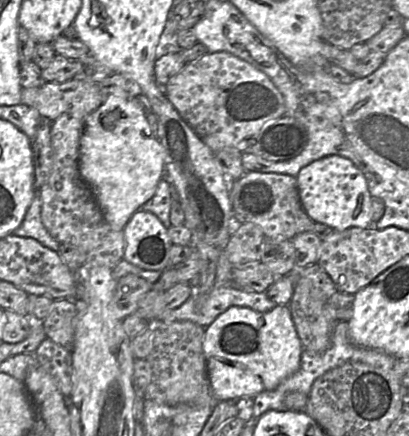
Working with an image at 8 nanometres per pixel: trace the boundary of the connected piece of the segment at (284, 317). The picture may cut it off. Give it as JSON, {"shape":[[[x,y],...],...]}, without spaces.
{"shape":[[[276,305],[271,311],[264,313],[246,307],[230,307],[206,328],[203,350],[212,393],[220,402],[255,397],[263,391],[276,389],[282,381],[299,369],[304,349],[289,306]]]}

